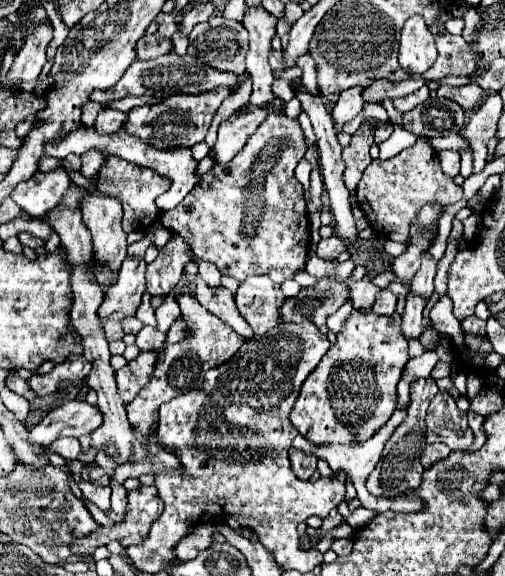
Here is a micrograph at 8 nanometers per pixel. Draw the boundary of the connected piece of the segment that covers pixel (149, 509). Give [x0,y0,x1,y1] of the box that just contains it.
[74,486,164,554]

